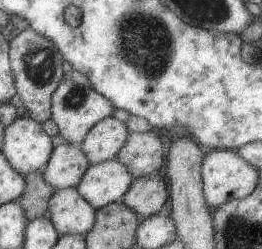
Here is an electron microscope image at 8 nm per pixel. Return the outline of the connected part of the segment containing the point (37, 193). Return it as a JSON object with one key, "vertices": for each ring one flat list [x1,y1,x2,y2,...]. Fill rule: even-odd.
{"vertices":[[42,170,24,176,24,182,26,182,24,192,16,202,24,208,28,222,32,222,48,214,48,202,56,190,48,182,44,182]]}

